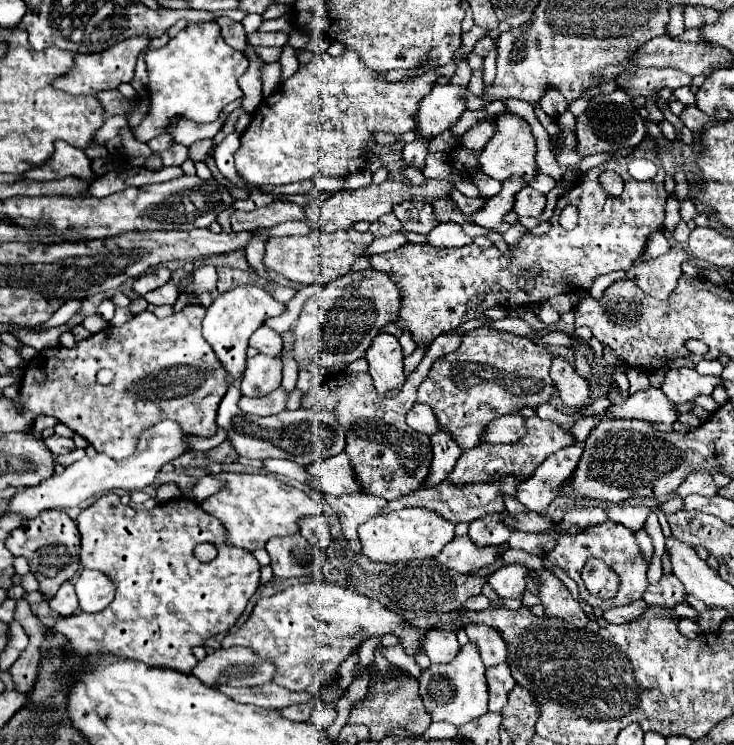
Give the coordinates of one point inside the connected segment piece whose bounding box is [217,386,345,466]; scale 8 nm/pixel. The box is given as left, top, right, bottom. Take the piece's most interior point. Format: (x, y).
(302, 436)

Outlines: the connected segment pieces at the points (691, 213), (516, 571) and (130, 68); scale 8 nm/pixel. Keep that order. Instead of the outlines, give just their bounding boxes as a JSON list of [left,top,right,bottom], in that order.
[[681,198,699,222],[489,564,529,600],[55,36,149,94]]

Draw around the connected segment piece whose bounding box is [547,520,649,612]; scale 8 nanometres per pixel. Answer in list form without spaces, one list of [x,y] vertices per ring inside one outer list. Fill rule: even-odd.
[[[611,520],[601,522],[601,524],[595,524],[595,526],[589,526],[589,528],[583,530],[581,534],[561,534],[559,540],[557,540],[557,546],[547,554],[547,560],[549,560],[553,566],[565,570],[567,576],[573,578],[573,580],[579,584],[579,594],[581,594],[581,598],[583,598],[587,604],[591,604],[593,608],[601,608],[603,612],[605,612],[605,610],[611,610],[611,608],[619,608],[619,606],[629,606],[629,604],[633,604],[635,600],[639,600],[639,598],[643,596],[645,588],[649,586],[649,582],[647,582],[649,562],[643,558],[643,552],[641,552],[639,544],[637,544],[635,534],[633,534],[629,528],[625,528],[623,524],[615,524],[615,522],[611,522]],[[591,556],[593,556],[593,558],[601,558],[603,562],[607,562],[607,564],[619,574],[621,586],[619,586],[617,598],[613,598],[613,600],[599,600],[599,598],[591,596],[591,594],[587,592],[587,588],[583,586],[581,568],[585,566],[587,558],[591,558]]]

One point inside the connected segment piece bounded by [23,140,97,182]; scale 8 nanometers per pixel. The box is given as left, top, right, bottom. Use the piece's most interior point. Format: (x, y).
(67, 161)

